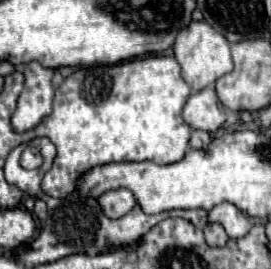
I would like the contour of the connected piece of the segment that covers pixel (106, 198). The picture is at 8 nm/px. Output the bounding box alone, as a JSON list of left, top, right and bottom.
[99,188,137,218]

